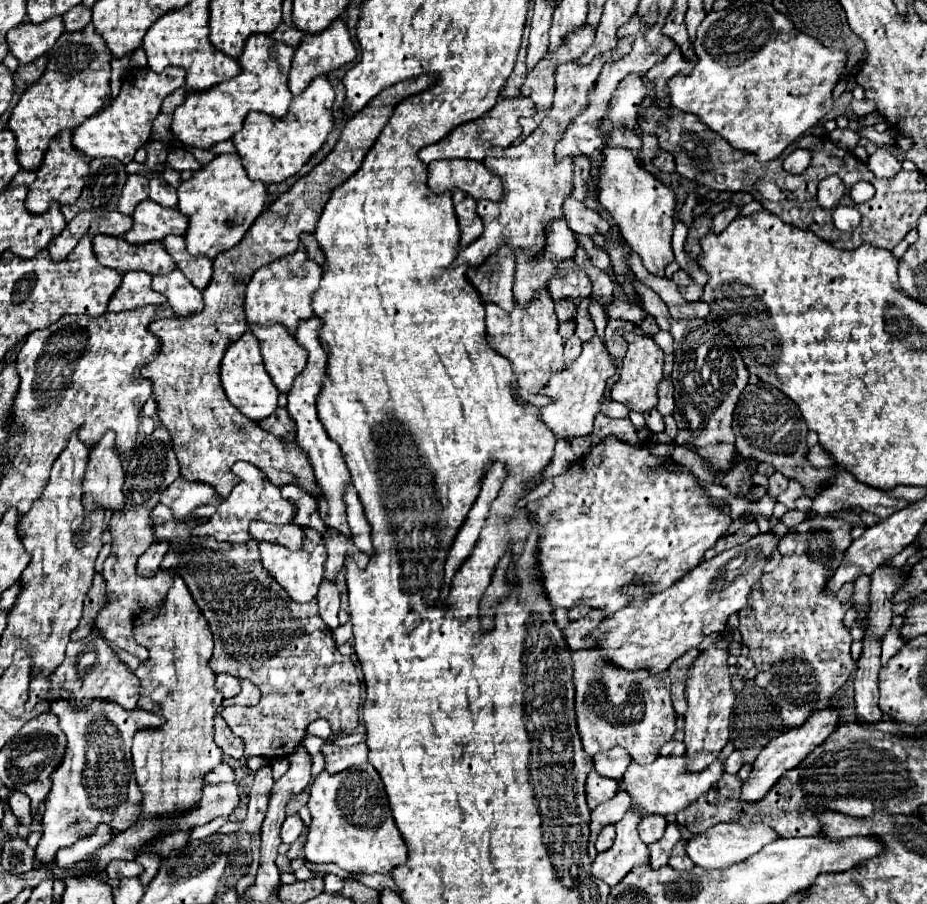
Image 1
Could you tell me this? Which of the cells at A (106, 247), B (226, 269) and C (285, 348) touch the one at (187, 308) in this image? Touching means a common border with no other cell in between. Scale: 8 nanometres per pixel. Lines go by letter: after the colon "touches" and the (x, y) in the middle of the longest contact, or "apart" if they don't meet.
A: touches (164, 273)
B: touches (194, 313)
C: apart

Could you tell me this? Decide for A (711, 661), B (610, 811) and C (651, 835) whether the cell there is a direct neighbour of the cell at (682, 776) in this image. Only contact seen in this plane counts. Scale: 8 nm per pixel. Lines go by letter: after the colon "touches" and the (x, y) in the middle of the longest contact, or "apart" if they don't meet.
A: touches (699, 770)
B: touches (627, 793)
C: touches (653, 814)

